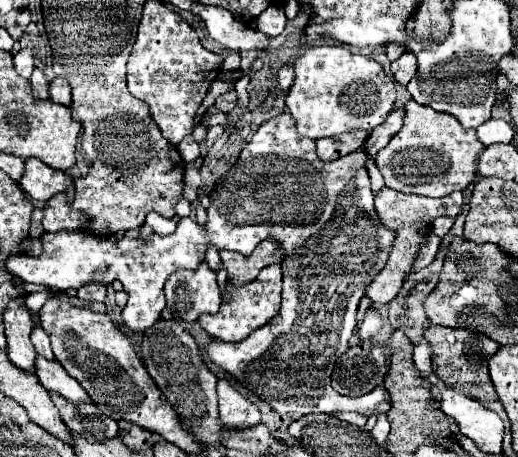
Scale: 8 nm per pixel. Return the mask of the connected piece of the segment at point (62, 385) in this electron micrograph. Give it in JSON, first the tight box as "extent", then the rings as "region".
{"extent":[35,355,91,401],"region":[[[37,355],[35,361],[35,375],[39,377],[41,385],[47,391],[57,391],[61,393],[67,401],[91,401],[89,395],[85,393],[85,389],[59,365],[59,361],[47,361],[45,357]]]}

